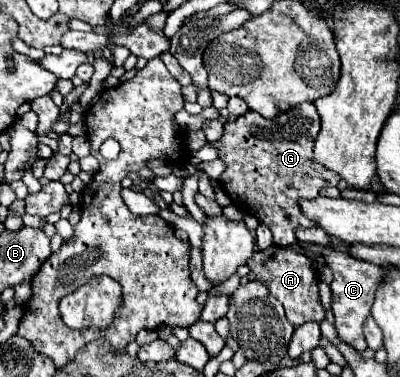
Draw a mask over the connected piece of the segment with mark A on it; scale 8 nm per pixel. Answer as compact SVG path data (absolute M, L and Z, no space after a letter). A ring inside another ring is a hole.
M270 246L268 250L258 250L246 266L256 274L256 280L266 284L270 292L280 300L280 304L286 310L288 320L294 326L300 326L304 322L322 322L324 320L324 308L318 300L318 274L312 266L312 260L292 248L280 248Z

